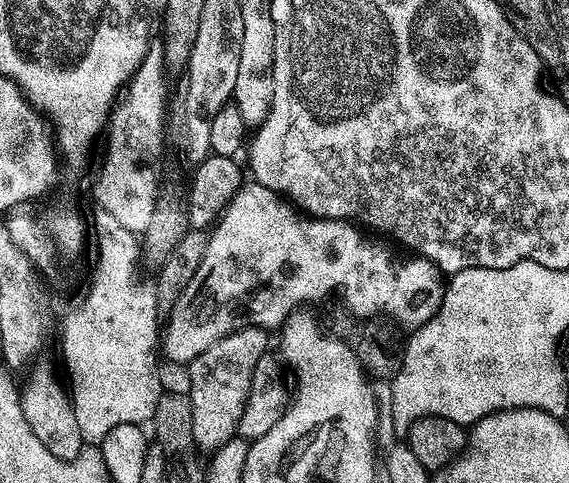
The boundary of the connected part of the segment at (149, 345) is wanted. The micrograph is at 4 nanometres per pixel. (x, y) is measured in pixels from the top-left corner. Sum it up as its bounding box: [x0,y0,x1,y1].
[61,215,165,443]

